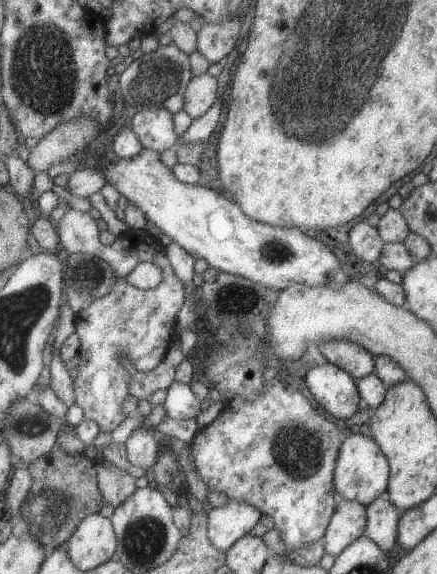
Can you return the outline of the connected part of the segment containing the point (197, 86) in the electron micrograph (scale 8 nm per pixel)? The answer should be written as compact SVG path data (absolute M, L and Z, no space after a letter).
M207 73L192 77L183 94L183 111L192 120L202 116L218 96L216 78Z

